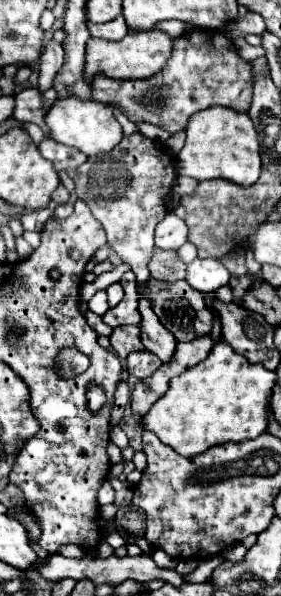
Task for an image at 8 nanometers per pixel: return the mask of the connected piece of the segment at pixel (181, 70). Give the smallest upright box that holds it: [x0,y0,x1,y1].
[92,29,252,133]

